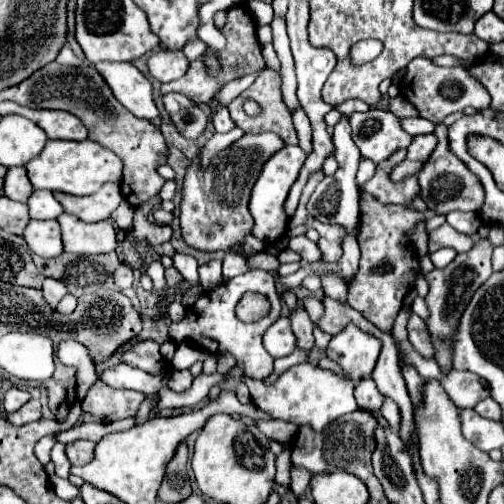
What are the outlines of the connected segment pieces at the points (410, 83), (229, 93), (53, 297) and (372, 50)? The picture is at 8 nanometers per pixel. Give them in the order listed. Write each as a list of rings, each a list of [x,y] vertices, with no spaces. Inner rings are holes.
[[[418,57],[408,63],[406,75],[400,81],[400,93],[418,109],[420,117],[424,117],[432,123],[440,123],[440,121],[444,121],[446,115],[450,115],[454,111],[464,111],[466,107],[474,107],[474,109],[490,107],[488,91],[484,89],[484,85],[478,79],[474,79],[474,75],[470,75],[468,69],[438,67],[426,57]]]
[[[252,73],[227,83],[216,96],[220,105],[227,106],[232,100],[240,95],[240,93],[245,91],[255,79],[256,73]]]
[[[46,279],[46,281],[44,281],[44,287],[42,287],[42,293],[44,293],[44,299],[48,301],[48,305],[50,305],[52,309],[56,309],[58,301],[68,293],[68,289],[66,289],[64,283],[58,281],[58,279]]]
[[[358,41],[350,49],[350,63],[362,65],[366,61],[372,61],[376,55],[380,55],[380,51],[382,51],[382,43],[378,41]]]

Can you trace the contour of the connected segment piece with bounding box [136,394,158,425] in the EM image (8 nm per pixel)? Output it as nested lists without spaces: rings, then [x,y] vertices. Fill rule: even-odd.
[[[147,395],[146,399],[140,405],[139,411],[136,414],[136,425],[141,425],[148,420],[149,412],[152,409],[152,405],[157,402],[157,395]]]

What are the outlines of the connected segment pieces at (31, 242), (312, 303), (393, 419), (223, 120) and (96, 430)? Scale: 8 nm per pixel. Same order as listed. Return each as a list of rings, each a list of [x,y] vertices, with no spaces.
[[[30,221],[24,239],[30,251],[40,257],[58,257],[62,253],[58,221]]]
[[[310,295],[310,297],[304,297],[302,299],[302,305],[306,307],[306,313],[310,315],[310,319],[316,323],[318,319],[320,319],[320,315],[324,313],[324,309],[322,309],[322,303],[314,297],[314,295]]]
[[[384,397],[382,415],[384,415],[384,419],[390,423],[390,427],[392,427],[394,431],[398,431],[398,427],[400,427],[400,411],[398,411],[396,403],[394,403],[392,399],[388,399],[388,397]]]
[[[222,107],[216,115],[214,115],[214,129],[218,131],[218,133],[226,133],[226,131],[230,131],[230,129],[234,129],[236,125],[232,123],[232,119],[230,119],[230,113],[228,113],[228,109],[226,107]]]
[[[124,419],[124,421],[114,421],[114,423],[98,423],[98,421],[92,421],[92,423],[82,423],[82,425],[76,425],[72,429],[68,429],[66,433],[60,433],[58,435],[58,441],[66,441],[66,443],[72,443],[76,439],[90,439],[90,441],[100,441],[104,435],[108,433],[114,433],[114,431],[122,431],[122,429],[128,429],[132,427],[132,421],[134,419]]]

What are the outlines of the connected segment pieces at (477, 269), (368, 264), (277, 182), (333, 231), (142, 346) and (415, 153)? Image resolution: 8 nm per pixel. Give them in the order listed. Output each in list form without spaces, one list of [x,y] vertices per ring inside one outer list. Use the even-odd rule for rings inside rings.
[[[486,239],[476,241],[474,249],[468,253],[458,253],[456,259],[444,267],[444,269],[432,269],[430,273],[424,275],[424,279],[430,283],[430,291],[426,297],[428,309],[430,309],[430,319],[426,321],[428,331],[432,335],[432,343],[436,349],[436,361],[442,367],[442,371],[450,371],[450,347],[452,347],[452,333],[456,333],[456,323],[468,305],[472,293],[492,275],[492,265],[490,265],[490,255],[492,255],[492,245]]]
[[[360,159],[358,167],[358,189],[360,189],[360,231],[358,241],[362,249],[358,273],[348,281],[346,303],[360,311],[380,331],[390,333],[398,311],[402,309],[404,297],[412,291],[416,277],[420,275],[420,261],[416,249],[410,243],[410,233],[418,225],[418,219],[426,221],[426,215],[406,205],[384,205],[366,193],[362,187],[374,177],[376,165],[370,159]]]
[[[284,145],[280,151],[276,151],[266,161],[266,165],[262,165],[262,171],[260,171],[260,175],[252,187],[252,195],[250,195],[250,213],[254,217],[252,235],[256,239],[262,239],[266,243],[276,243],[278,239],[282,239],[286,235],[288,215],[284,213],[284,201],[286,201],[286,195],[288,195],[290,187],[294,185],[304,161],[306,161],[306,153],[298,145]]]
[[[314,227],[320,233],[318,247],[322,251],[324,263],[334,263],[342,257],[342,239],[346,231],[342,227]]]
[[[140,341],[126,355],[124,361],[128,365],[140,367],[146,373],[160,373],[164,369],[164,361],[160,355],[160,345],[156,341]]]
[[[434,133],[412,137],[412,143],[408,147],[408,159],[412,159],[412,161],[426,161],[432,155],[436,143],[438,143],[438,139],[436,139]]]

